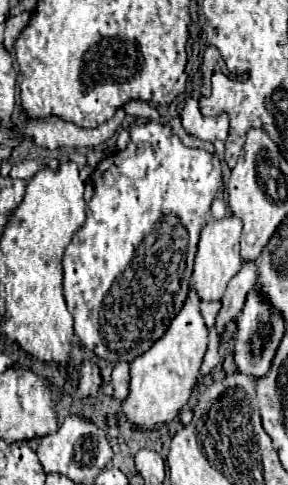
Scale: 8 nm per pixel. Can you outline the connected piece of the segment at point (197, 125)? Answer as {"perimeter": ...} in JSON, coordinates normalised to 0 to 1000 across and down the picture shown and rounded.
{"perimeter":[[[653,204],[632,233],[625,233],[625,245],[632,245],[632,262],[667,278],[667,282],[688,282],[701,291],[785,291],[792,282],[792,241],[771,233],[757,241],[708,241],[694,233],[694,221],[688,221],[688,206]]]}

